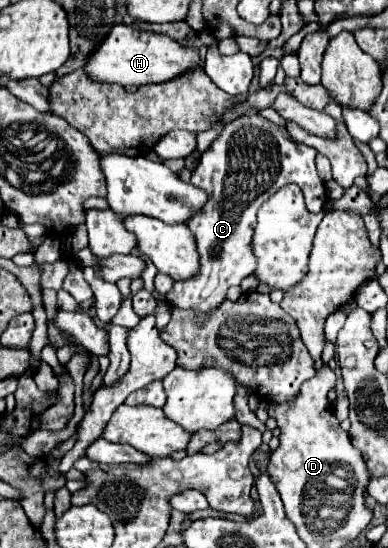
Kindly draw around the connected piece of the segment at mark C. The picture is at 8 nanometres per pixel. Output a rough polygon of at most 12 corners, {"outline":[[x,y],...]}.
{"outline":[[259,114],[223,126],[191,184],[201,256],[171,306],[195,324],[255,270],[259,206],[297,184],[327,202],[317,152]]}

